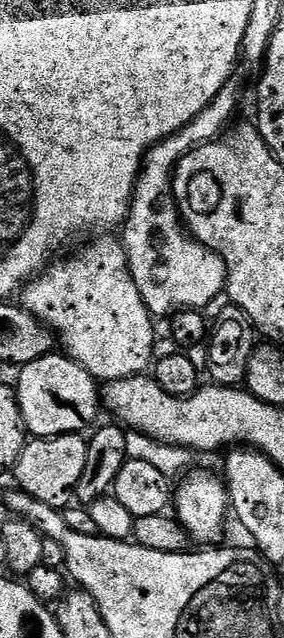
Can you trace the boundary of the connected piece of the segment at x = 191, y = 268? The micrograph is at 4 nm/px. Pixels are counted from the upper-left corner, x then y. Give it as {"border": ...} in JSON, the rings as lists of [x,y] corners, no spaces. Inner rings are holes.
{"border":[[[228,82],[189,126],[152,147],[140,166],[128,218],[122,227],[122,245],[128,255],[128,267],[134,276],[134,284],[138,284],[138,292],[146,308],[157,319],[167,319],[181,312],[203,311],[203,306],[210,305],[219,294],[225,293],[228,269],[215,252],[207,250],[188,233],[182,215],[176,209],[176,199],[172,196],[172,174],[182,156],[208,142],[217,141],[225,133],[229,125],[227,122],[235,116],[240,106],[238,82]]]}

